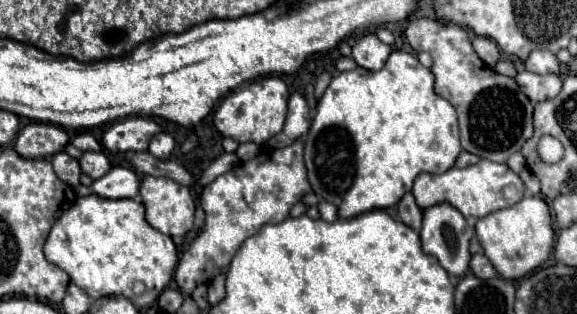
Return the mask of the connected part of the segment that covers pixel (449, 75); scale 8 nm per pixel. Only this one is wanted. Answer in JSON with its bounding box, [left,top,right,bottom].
[405,18,533,162]

